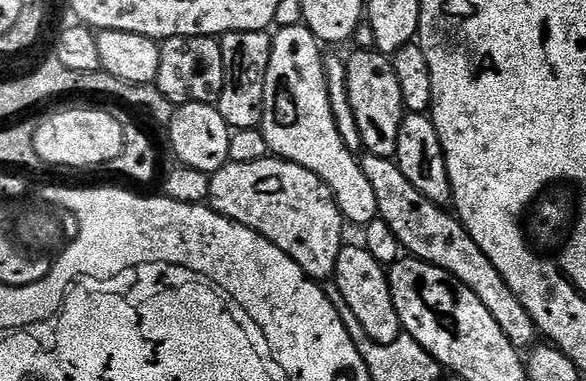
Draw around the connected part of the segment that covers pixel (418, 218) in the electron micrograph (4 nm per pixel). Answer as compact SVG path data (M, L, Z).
M364 154L361 162L365 177L369 177L369 185L373 185L373 193L377 193L379 218L385 221L385 225L389 225L389 229L393 229L404 252L425 263L431 263L434 267L445 269L445 273L457 277L457 281L461 281L469 289L473 289L477 297L481 297L481 305L485 305L485 309L493 313L493 317L501 325L501 333L509 337L513 346L520 349L534 348L537 343L537 328L533 317L527 312L525 305L521 305L513 289L509 289L501 273L497 273L493 261L489 261L489 257L481 253L477 241L469 237L458 218L450 210L429 201L429 197L413 189L409 177L401 173L394 159Z

